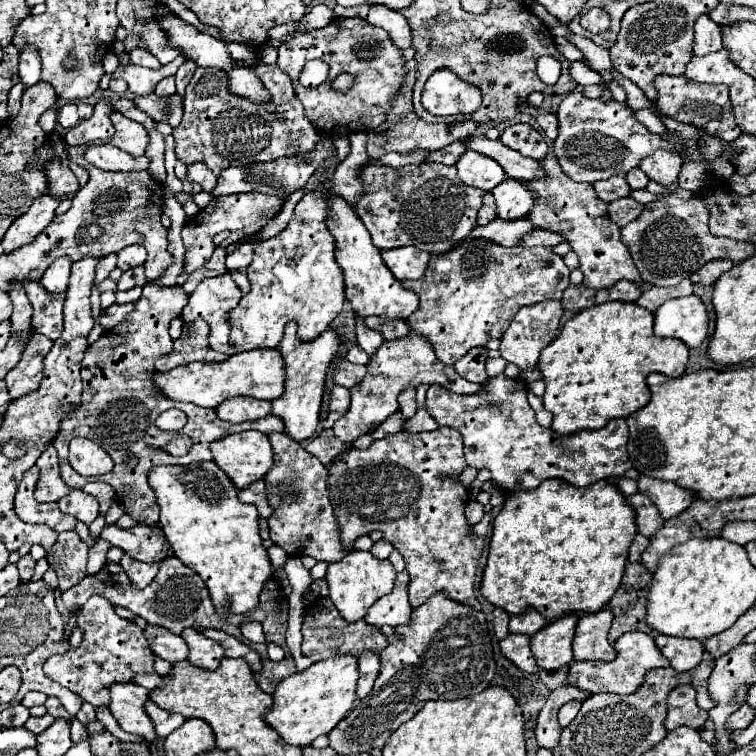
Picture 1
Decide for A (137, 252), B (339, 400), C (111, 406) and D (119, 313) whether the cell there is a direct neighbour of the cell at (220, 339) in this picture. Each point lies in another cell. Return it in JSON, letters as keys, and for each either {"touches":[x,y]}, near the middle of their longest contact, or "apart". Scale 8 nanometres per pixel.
{"A":"apart","B":"apart","C":{"touches":[185,304]},"D":"apart"}

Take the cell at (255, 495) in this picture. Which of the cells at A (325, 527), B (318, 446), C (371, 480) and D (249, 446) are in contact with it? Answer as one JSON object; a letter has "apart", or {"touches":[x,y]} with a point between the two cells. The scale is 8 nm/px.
{"A":{"touches":[268,499]},"B":"apart","C":"apart","D":{"touches":[251,483]}}

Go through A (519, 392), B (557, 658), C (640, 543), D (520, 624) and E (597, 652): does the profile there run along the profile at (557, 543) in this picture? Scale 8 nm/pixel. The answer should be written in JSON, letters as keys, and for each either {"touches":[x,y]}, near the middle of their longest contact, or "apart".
{"A":{"touches":[561,479]},"B":{"touches":[565,614]},"C":{"touches":[629,548]},"D":{"touches":[533,609]},"E":{"touches":[593,611]}}

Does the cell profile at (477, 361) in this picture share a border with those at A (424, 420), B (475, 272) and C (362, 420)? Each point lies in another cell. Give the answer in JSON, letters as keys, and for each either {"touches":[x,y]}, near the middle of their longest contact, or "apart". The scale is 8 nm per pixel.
{"A":"apart","B":{"touches":[467,352]},"C":{"touches":[464,377]}}

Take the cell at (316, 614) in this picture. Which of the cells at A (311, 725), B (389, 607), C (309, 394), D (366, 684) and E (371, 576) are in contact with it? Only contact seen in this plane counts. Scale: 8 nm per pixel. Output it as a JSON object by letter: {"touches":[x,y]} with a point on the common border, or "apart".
{"A":{"touches":[335,656]},"B":{"touches":[371,624]},"C":"apart","D":{"touches":[368,650]},"E":{"touches":[339,612]}}

